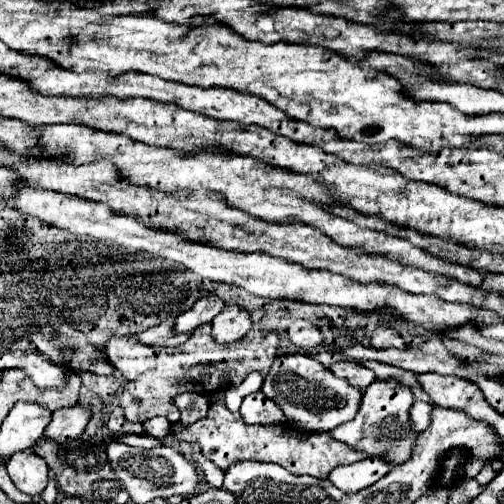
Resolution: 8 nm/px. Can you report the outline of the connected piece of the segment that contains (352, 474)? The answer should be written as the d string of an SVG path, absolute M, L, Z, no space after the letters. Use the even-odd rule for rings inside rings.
M364 459L346 466L338 466L328 475L328 479L342 491L360 491L390 471L384 459Z

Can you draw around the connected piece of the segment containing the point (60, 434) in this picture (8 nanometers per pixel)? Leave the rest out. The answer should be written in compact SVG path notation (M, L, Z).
M84 405L58 409L52 413L52 421L44 429L44 439L54 443L72 441L80 437L88 419L90 419L90 407L84 407Z

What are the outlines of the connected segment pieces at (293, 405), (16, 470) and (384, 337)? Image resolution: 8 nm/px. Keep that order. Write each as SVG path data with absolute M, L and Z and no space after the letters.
M304 353L278 357L264 379L262 393L284 411L288 423L294 429L308 433L332 431L334 427L350 421L356 415L362 397L360 389L348 385L348 381L344 379L334 377L330 369L326 369L314 357L308 357Z
M34 451L14 453L6 463L12 483L26 495L40 495L48 483L48 465Z
M382 327L382 329L376 329L372 333L372 347L374 349L392 349L392 347L394 349L406 349L406 343L394 329Z

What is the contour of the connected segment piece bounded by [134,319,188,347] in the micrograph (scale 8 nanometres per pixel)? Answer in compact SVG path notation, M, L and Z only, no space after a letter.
M166 319L156 327L150 327L150 329L142 331L142 333L136 333L134 337L140 343L150 345L150 347L176 347L176 345L184 343L188 339L188 335L172 333L172 325L174 325L174 319Z

